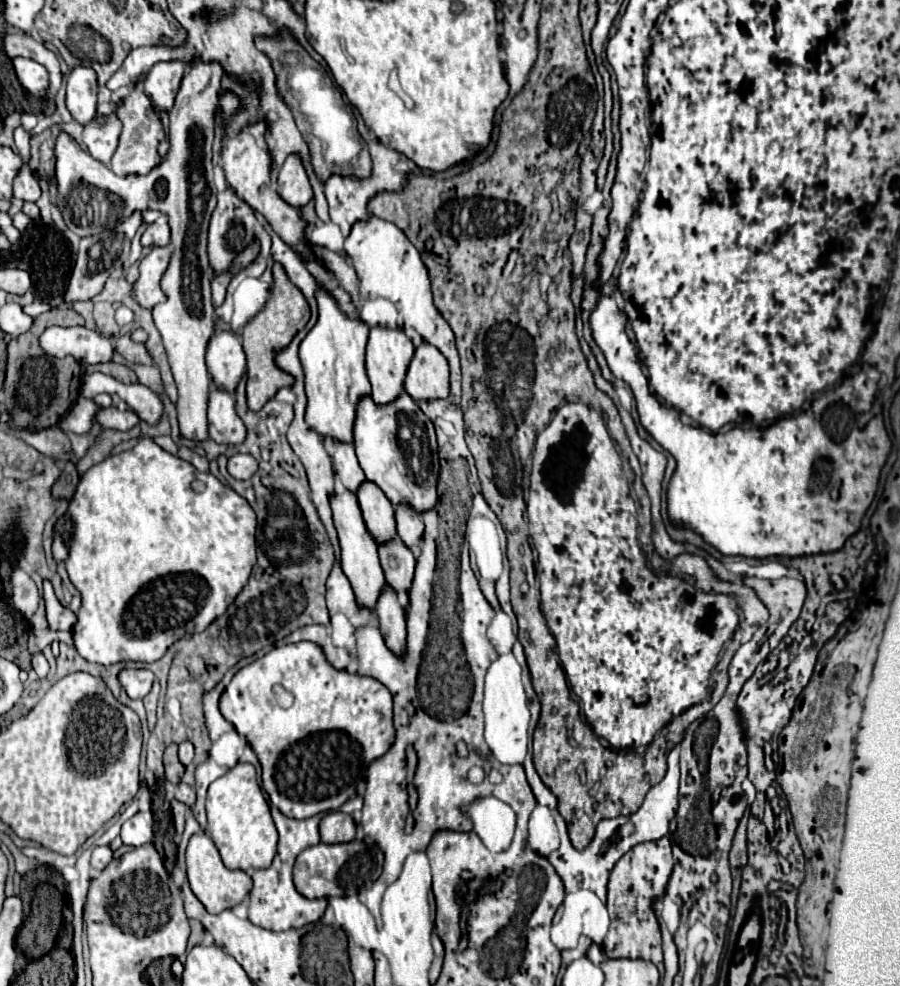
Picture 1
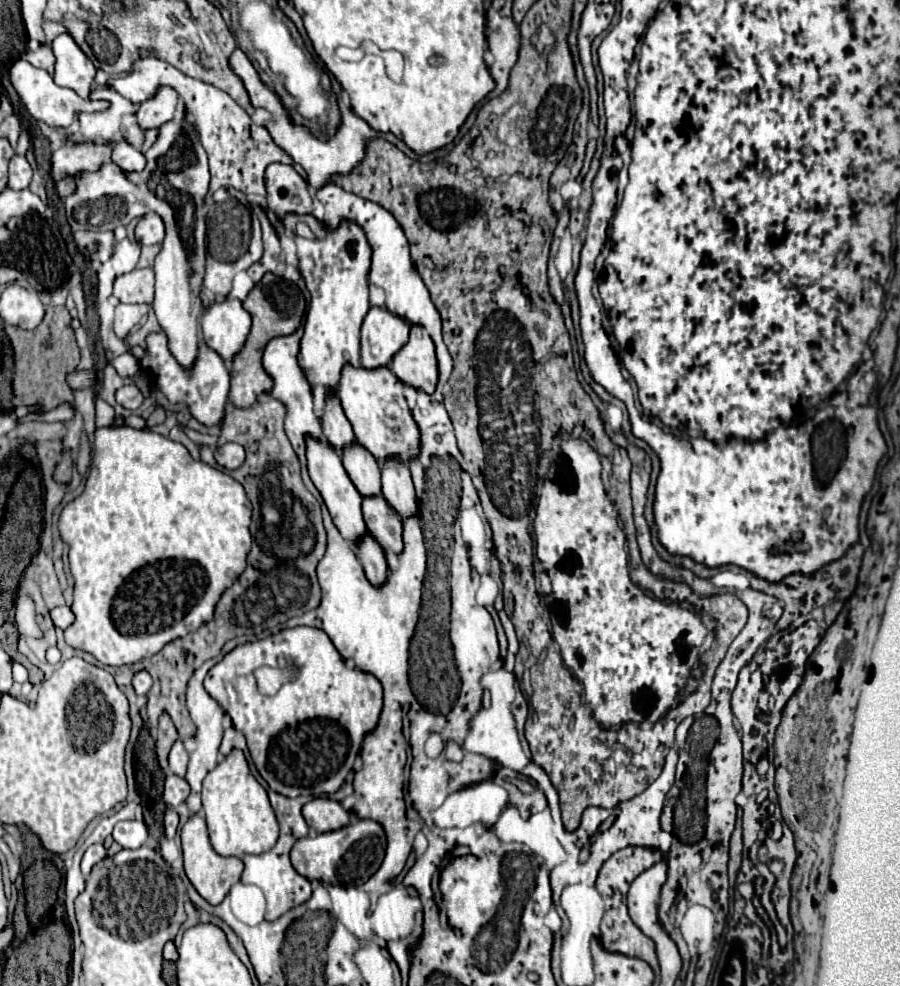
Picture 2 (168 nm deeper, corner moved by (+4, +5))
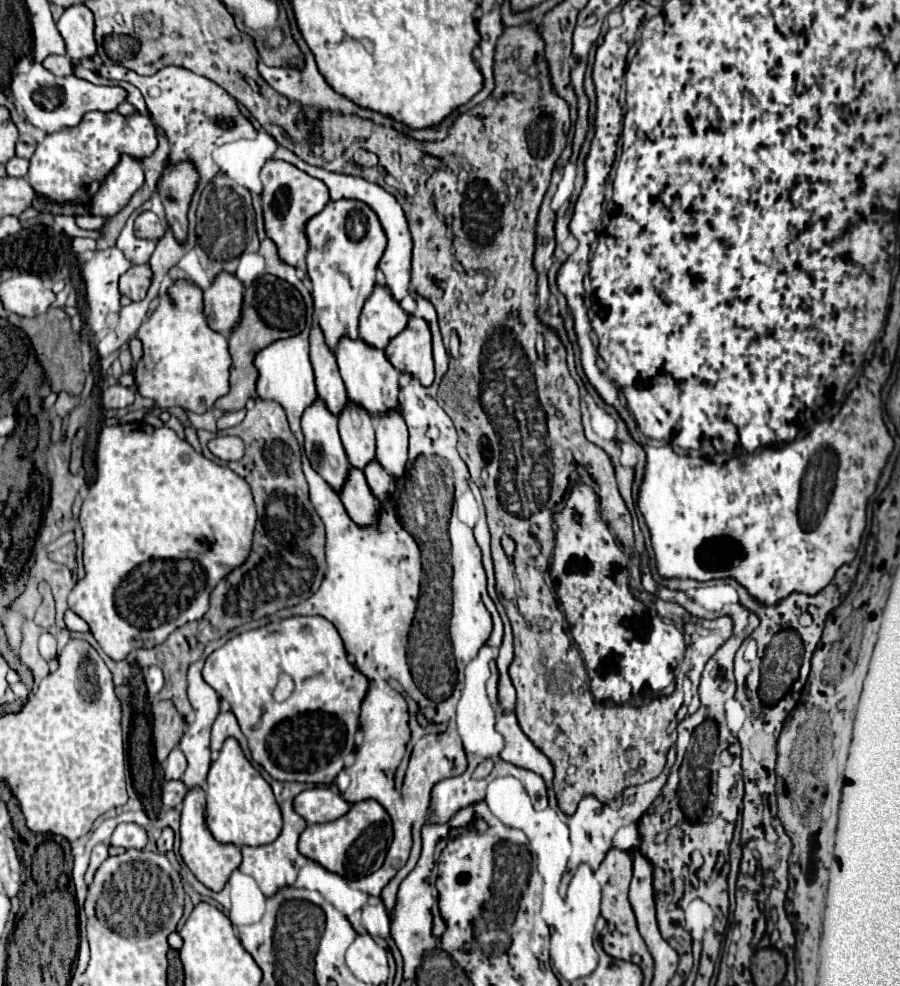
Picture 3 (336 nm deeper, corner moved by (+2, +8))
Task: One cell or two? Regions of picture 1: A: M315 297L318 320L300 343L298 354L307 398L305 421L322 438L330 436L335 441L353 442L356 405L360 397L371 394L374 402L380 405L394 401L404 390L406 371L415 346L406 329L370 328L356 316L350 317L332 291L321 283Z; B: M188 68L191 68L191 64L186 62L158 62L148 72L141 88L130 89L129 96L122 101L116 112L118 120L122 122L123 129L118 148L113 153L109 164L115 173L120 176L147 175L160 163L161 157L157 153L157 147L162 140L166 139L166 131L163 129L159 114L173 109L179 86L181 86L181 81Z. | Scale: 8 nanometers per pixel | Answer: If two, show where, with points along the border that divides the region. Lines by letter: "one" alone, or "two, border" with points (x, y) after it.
A: two, border (371, 328), (368, 331), (364, 350), (364, 368), (369, 380), (371, 393)
B: two, border (142, 88), (149, 98), (152, 108), (158, 114)

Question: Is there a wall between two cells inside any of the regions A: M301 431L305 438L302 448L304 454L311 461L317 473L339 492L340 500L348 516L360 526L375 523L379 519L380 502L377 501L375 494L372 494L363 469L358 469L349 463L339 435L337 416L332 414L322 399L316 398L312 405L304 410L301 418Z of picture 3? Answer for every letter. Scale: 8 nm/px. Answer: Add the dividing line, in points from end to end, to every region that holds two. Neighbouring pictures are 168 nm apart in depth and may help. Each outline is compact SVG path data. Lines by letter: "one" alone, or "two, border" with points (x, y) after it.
A: two, border (350, 463), (344, 478), (339, 492)

